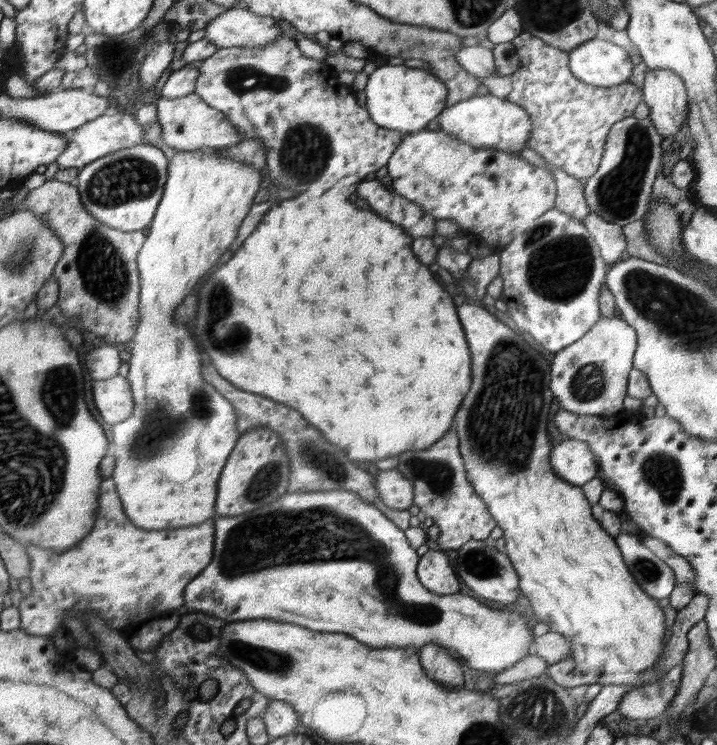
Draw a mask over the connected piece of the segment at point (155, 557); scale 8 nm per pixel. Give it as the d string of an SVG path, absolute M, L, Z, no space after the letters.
M109 477L108 479L104 479L99 486L98 489L98 504L97 504L97 513L96 513L96 518L94 521L94 526L92 527L92 530L82 538L82 542L77 542L76 546L72 546L70 550L66 550L66 552L62 552L62 554L56 554L54 550L48 550L48 548L40 548L40 546L30 546L26 544L26 552L28 553L28 556L30 556L30 570L28 571L28 576L27 578L30 579L31 582L31 587L32 591L29 594L23 594L23 597L20 600L19 604L19 611L20 611L20 626L19 628L22 629L26 634L30 634L32 636L44 636L44 637L49 637L52 638L52 636L55 636L57 633L57 630L60 630L61 628L64 627L66 628L64 624L64 618L68 616L68 612L96 612L104 622L106 622L106 626L109 626L110 628L116 629L116 631L120 632L121 629L128 628L128 626L135 627L136 625L142 624L142 622L150 622L150 620L158 620L158 618L162 618L164 614L166 615L167 613L171 612L177 612L180 611L182 612L184 610L184 599L183 599L183 594L184 594L184 589L185 586L191 581L194 580L202 572L203 568L206 568L208 566L208 563L212 560L213 557L213 550L214 550L214 525L215 525L215 520L216 517L210 518L210 522L206 522L206 524L202 524L202 526L192 526L192 528L186 528L186 526L183 526L182 528L168 528L164 530L140 530L140 528L136 528L135 524L132 524L131 522L128 522L128 517L124 514L124 510L122 510L122 504L120 504L120 498L118 498L118 493L116 492L115 489L115 482L112 482L112 479Z

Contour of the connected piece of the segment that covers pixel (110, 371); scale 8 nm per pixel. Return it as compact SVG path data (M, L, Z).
M115 345L95 347L86 354L84 367L94 381L106 380L118 375L122 364L120 352Z

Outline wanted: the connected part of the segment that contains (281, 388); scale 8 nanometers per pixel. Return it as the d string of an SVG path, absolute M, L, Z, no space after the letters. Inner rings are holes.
M304 194L294 200L274 202L254 230L256 232L246 238L236 256L213 271L200 290L197 315L190 324L190 332L207 363L240 390L274 398L298 410L312 426L322 430L328 442L346 446L350 460L384 460L402 454L404 450L426 450L438 442L450 430L454 414L470 390L470 350L450 294L434 280L426 266L420 266L410 250L412 238L404 234L402 228L372 214L370 210L358 210L352 204L346 208L318 210ZM410 266L418 266L418 270L412 274Z

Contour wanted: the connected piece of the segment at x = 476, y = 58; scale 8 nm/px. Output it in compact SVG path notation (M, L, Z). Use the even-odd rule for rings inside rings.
M488 46L464 47L457 52L455 59L466 72L478 78L497 76L493 52Z

